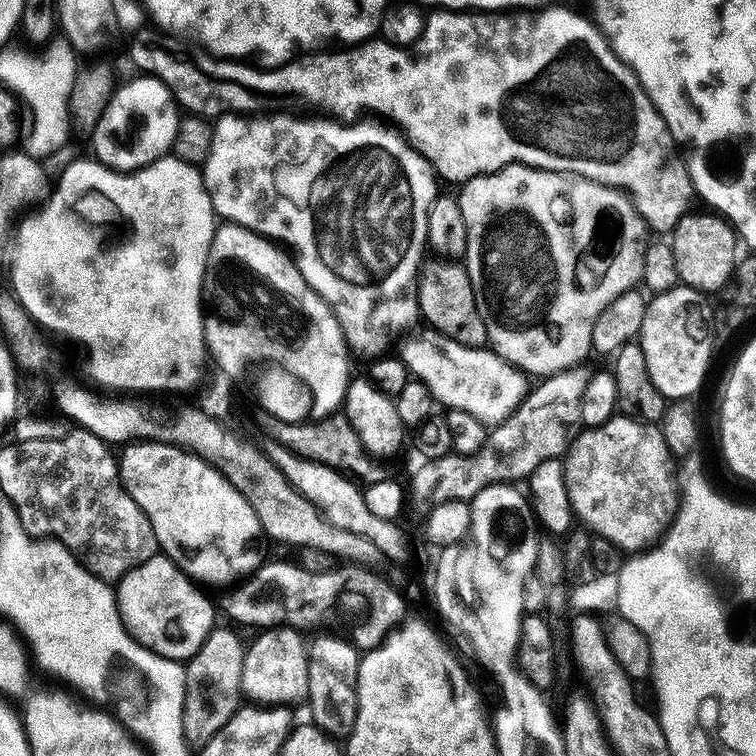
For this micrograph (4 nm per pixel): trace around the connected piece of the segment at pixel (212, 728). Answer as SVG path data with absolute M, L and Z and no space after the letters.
M213 627L212 633L202 642L202 646L191 660L187 661L184 670L184 732L213 732L218 734L226 722L238 709L242 707L242 670L244 669L245 641L240 641L240 636L232 628Z

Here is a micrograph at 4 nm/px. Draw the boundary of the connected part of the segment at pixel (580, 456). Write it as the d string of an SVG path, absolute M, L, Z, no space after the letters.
M623 414L614 415L602 426L584 428L576 439L569 444L562 463L564 466L564 477L566 478L566 490L570 494L570 502L572 503L572 511L578 517L579 523L591 529L599 539L610 541L611 544L615 544L617 548L625 553L635 554L655 544L667 532L668 525L671 524L672 517L675 516L678 507L678 476L675 471L672 473L674 457L667 448L666 440L664 440L663 434L656 424L646 424L643 420L635 420L634 417Z

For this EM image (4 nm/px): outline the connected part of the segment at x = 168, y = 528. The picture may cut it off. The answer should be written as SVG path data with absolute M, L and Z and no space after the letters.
M138 440L130 444L123 445L121 454L118 456L118 464L120 460L120 473L118 479L124 488L130 494L130 498L134 498L134 502L138 502L138 506L146 514L146 518L150 522L150 526L156 535L156 542L159 551L167 556L169 560L173 560L187 576L191 576L193 580L201 585L208 584L228 584L239 581L241 578L250 576L262 563L260 557L260 538L262 539L262 527L258 514L254 512L250 506L250 502L246 502L246 498L242 498L242 494L238 494L238 490L234 490L234 486L230 486L230 482L222 475L217 468L211 468L201 456L195 456L194 453L187 451L175 444L163 444L161 440Z

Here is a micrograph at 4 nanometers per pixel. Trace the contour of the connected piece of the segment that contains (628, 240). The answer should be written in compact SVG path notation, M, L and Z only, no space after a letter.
M508 164L497 172L484 172L481 176L465 180L459 189L458 199L462 206L462 218L466 218L468 235L468 245L462 263L468 270L478 314L482 314L482 322L486 326L488 344L492 351L499 354L513 369L532 378L552 376L555 372L565 372L568 368L583 365L584 359L592 352L592 331L594 322L598 322L598 314L602 314L602 310L606 310L606 306L610 306L614 298L633 291L642 281L642 258L646 258L650 229L632 205L631 199L619 188L610 188L584 176L573 176L571 172L547 172L525 164Z

